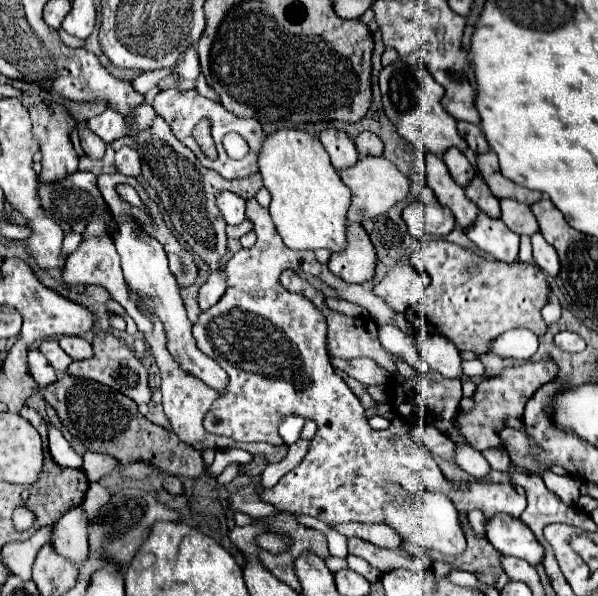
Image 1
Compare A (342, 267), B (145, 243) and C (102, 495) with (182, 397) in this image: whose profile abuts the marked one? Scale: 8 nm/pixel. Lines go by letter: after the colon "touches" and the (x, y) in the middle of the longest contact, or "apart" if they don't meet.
A: apart
B: touches (176, 362)
C: apart

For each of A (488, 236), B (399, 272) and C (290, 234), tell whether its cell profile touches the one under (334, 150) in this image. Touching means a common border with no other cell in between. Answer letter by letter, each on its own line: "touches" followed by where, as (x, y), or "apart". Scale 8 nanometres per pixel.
A: apart
B: apart
C: touches (328, 155)

